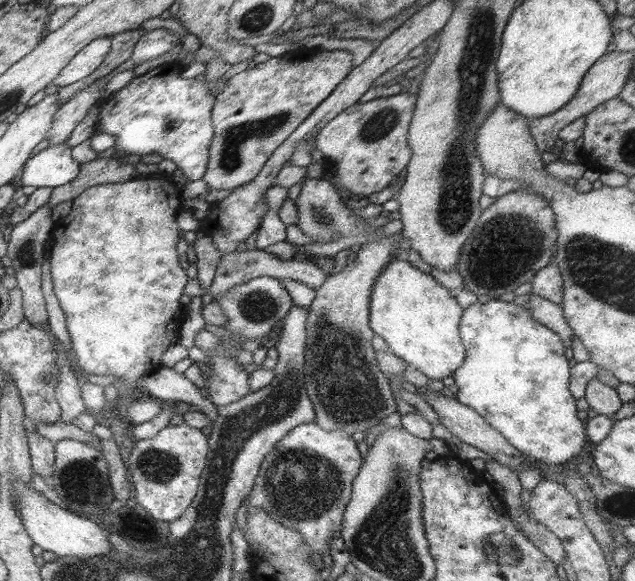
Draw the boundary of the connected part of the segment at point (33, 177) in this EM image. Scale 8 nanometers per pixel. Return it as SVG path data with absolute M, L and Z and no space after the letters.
M65 143L47 146L23 166L23 188L59 187L79 175L80 163L71 156Z

